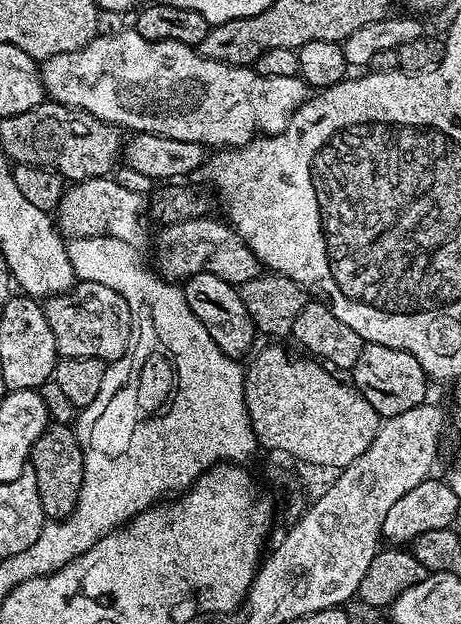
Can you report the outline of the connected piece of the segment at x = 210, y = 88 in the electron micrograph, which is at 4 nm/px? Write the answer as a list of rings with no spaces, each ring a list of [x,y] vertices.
[[[126,27],[106,37],[98,35],[74,53],[48,57],[40,66],[39,76],[46,94],[61,105],[87,111],[107,123],[120,125],[125,131],[191,140],[206,147],[247,145],[258,134],[281,133],[289,126],[294,111],[311,96],[309,86],[298,76],[264,77],[257,73],[256,68],[228,65],[204,57],[191,45],[174,41],[148,41],[133,27]]]

